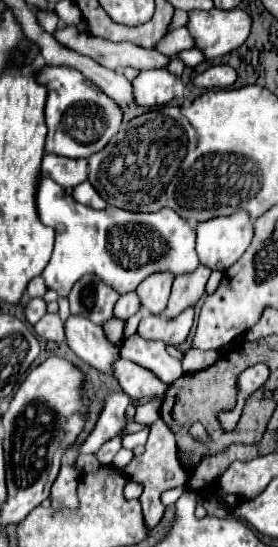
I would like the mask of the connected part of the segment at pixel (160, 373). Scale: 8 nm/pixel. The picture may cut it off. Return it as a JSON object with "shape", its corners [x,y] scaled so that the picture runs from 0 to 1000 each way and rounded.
{"shape":[[[493,609],[435,631],[435,653],[550,678],[586,700],[622,700],[658,686],[651,660],[615,653],[579,623],[529,623]]]}

